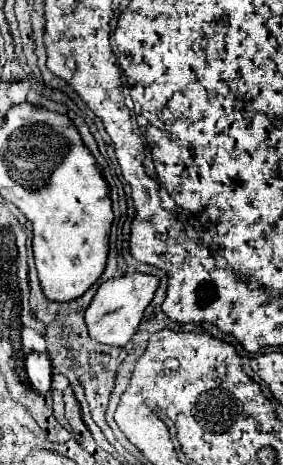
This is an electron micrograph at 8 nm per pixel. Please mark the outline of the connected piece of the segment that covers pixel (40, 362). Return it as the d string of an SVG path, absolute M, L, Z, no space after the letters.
M29 353L25 359L25 369L31 385L39 393L47 393L51 389L51 379L53 379L53 367L51 359L47 353Z

